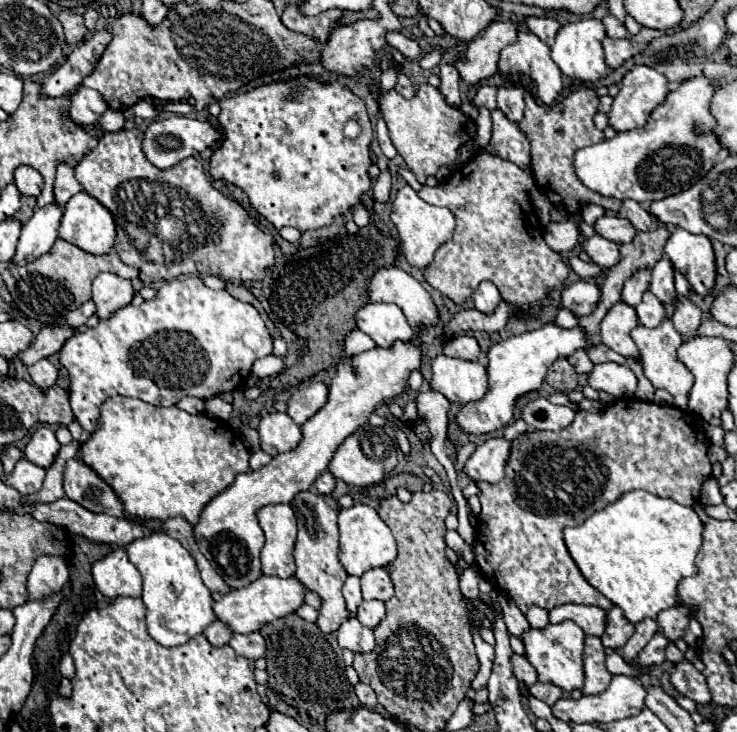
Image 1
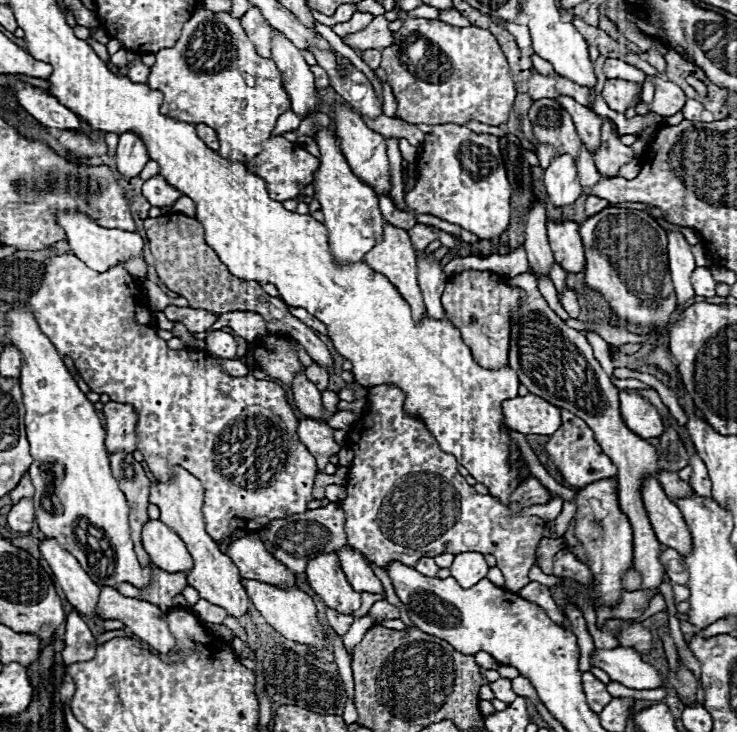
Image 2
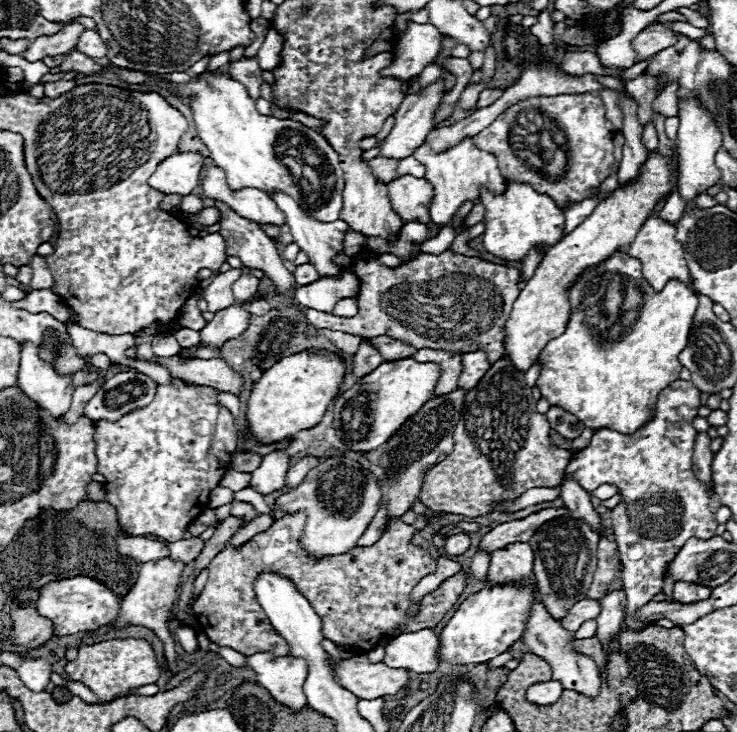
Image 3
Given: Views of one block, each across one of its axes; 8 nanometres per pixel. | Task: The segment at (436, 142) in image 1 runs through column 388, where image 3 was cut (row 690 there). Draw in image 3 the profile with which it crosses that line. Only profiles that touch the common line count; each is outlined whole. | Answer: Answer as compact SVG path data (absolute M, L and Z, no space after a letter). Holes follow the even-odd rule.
M116 638L116 640L104 640L104 642L96 642L92 646L80 646L78 648L78 658L74 662L66 664L66 674L70 680L78 680L84 686L88 686L102 702L112 702L118 696L126 696L130 690L136 690L140 686L146 684L154 684L160 678L160 666L156 660L156 652L152 648L152 644L144 638L136 640L136 638Z

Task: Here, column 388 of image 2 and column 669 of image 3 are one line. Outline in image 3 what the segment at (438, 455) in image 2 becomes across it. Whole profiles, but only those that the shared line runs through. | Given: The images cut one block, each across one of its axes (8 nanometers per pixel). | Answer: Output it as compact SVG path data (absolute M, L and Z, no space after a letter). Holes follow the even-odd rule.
M676 380L670 386L666 386L656 402L656 418L636 430L634 434L620 434L616 430L600 428L594 430L594 436L590 444L576 452L566 468L568 474L574 476L574 480L586 490L594 492L602 484L612 484L618 488L618 494L622 496L620 504L612 510L612 530L614 530L614 542L618 544L620 560L622 560L622 590L628 598L626 608L626 626L634 630L642 630L648 624L634 620L634 610L648 604L652 596L662 592L664 588L664 572L668 564L674 560L676 552L690 540L710 540L716 532L716 510L720 508L720 498L714 492L706 492L704 484L694 476L692 472L692 454L694 454L694 442L696 442L696 428L692 426L692 420L698 416L700 402L700 390L690 380Z

